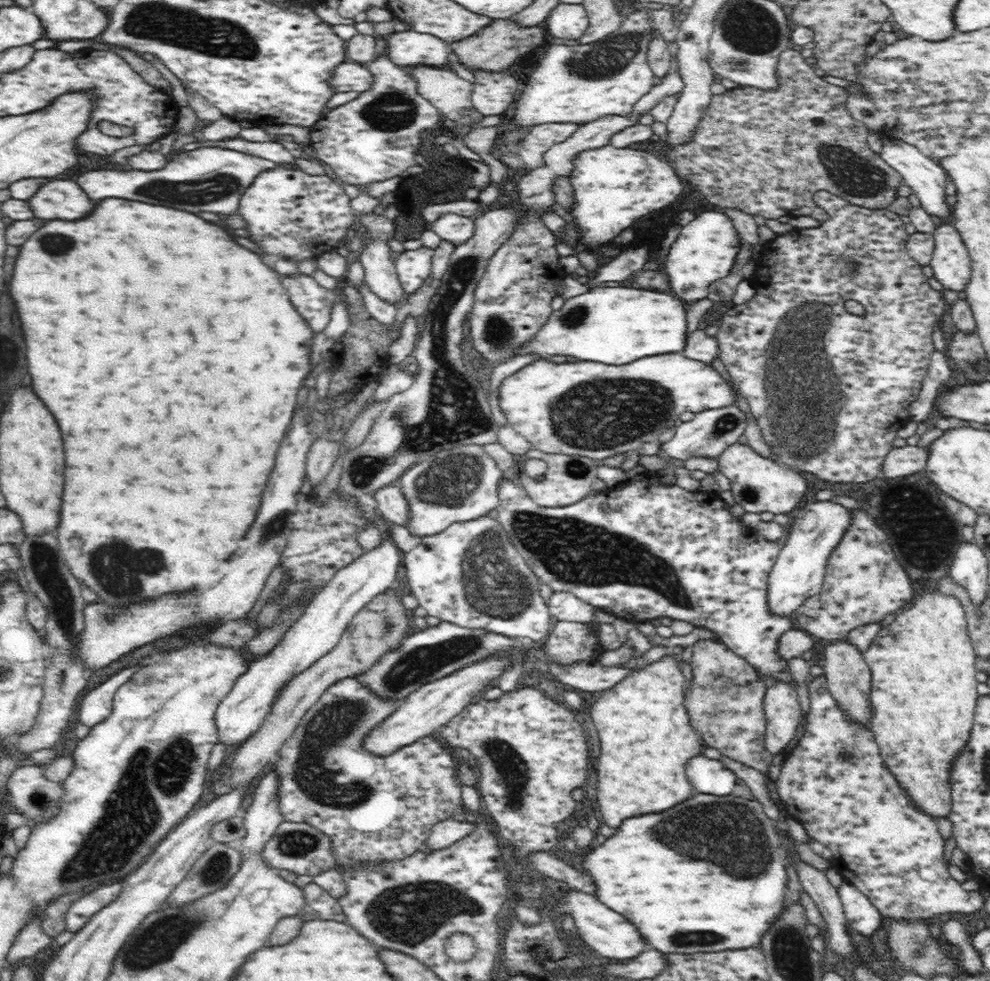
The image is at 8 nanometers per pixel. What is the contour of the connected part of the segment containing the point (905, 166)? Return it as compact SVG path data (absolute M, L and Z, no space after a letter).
M882 137L882 150L879 155L882 157L884 162L888 163L894 170L898 171L904 182L910 188L912 188L913 193L920 200L920 206L928 212L928 214L938 220L938 218L949 217L949 206L946 201L946 182L948 182L948 177L945 176L945 170L937 164L937 161L931 159L928 155L918 150L917 146L910 145L902 140L895 140L894 138Z

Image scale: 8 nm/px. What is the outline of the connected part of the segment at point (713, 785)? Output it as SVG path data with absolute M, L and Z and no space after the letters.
M700 754L687 762L686 774L697 793L728 796L736 786L737 776L720 760Z

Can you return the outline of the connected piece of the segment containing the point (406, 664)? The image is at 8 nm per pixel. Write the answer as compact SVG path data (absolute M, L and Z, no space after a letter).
M444 621L437 626L428 626L421 630L412 629L407 638L408 642L404 642L404 646L396 650L396 654L392 652L384 654L375 666L366 670L364 674L356 676L356 680L368 686L368 689L376 693L378 697L402 700L423 684L444 678L467 665L468 662L480 661L480 658L491 657L492 654L506 653L511 654L512 667L500 674L498 688L504 692L516 690L516 680L522 674L523 656L526 654L526 648L520 641L502 636L502 634L487 632L487 630L464 629Z

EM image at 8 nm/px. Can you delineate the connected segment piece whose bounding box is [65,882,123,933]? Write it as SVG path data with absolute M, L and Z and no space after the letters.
M108 882L79 896L66 911L67 930L74 933L79 931L93 914L108 906L122 890L120 882Z

